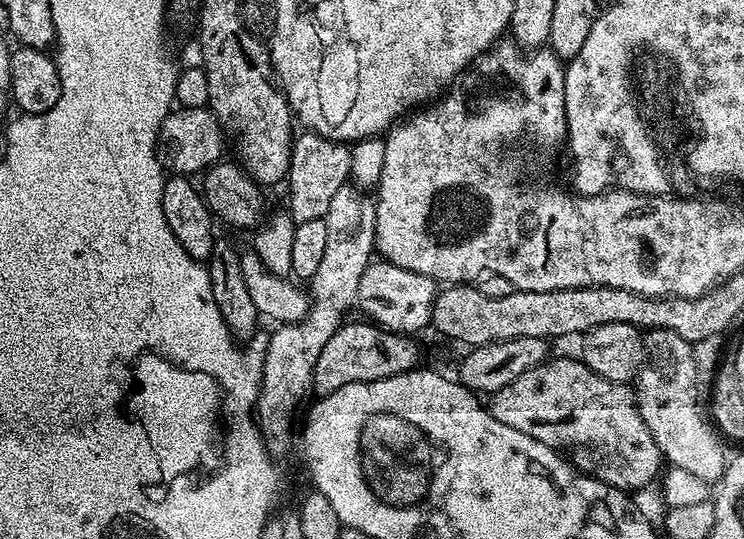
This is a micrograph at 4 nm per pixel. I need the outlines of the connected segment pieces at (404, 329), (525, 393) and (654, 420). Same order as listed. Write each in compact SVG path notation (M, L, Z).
M376 260L363 271L358 286L357 305L381 328L400 335L413 335L416 331L429 327L437 291L437 281L428 276L415 274L414 271L394 266L385 260Z
M554 356L538 367L532 367L525 374L520 374L502 389L491 393L488 398L490 402L487 401L486 407L498 422L526 434L530 433L532 424L573 424L579 412L584 412L584 408L590 408L584 396L588 396L592 388L600 392L600 386L592 384L592 380L596 380L597 376L597 372L586 367L581 359Z
M651 329L646 336L646 363L634 381L634 401L640 408L641 416L650 428L663 459L671 467L688 470L693 481L716 482L724 475L726 455L724 456L724 448L720 445L721 437L717 429L710 423L705 409L703 412L696 401L698 383L692 347L689 340L674 334L674 330Z

